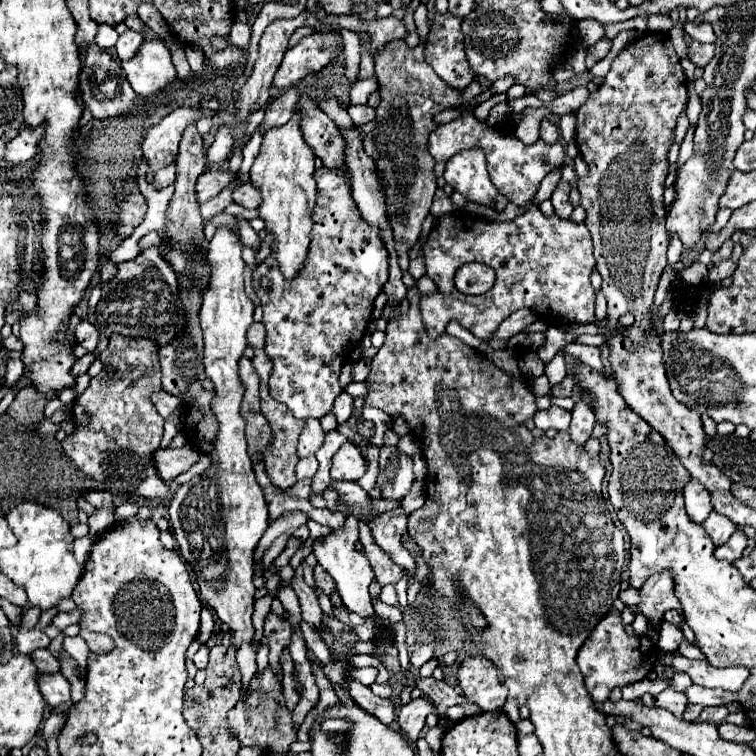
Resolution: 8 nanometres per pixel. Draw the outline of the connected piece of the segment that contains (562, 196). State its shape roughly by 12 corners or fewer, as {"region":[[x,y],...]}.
{"region":[[562,180],[552,194],[554,210],[560,218],[570,218],[571,185]]}

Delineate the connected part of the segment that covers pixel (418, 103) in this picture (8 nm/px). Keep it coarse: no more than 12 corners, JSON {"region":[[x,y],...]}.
{"region":[[424,46],[376,54],[382,102],[360,126],[388,180],[398,264],[436,192],[434,114],[474,98],[444,84]]}

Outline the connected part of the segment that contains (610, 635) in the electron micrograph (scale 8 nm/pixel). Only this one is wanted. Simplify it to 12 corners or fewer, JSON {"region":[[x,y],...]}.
{"region":[[618,610],[580,646],[576,662],[592,700],[642,680],[658,650],[628,636]]}

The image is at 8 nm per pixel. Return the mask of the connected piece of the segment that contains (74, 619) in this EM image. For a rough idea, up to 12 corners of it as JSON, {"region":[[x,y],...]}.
{"region":[[58,612],[52,624],[64,630],[70,624],[78,624],[80,612]]}

